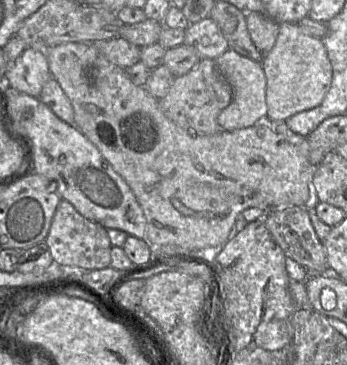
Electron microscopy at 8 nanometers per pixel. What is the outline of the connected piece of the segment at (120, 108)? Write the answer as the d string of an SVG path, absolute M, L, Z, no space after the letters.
M68 42L50 47L45 51L49 70L66 96L69 98L74 111L76 127L91 141L109 162L113 169L125 180L134 193L146 218L146 240L152 246L176 245L187 250L215 251L230 239L230 231L238 216L246 209L260 208L263 210L278 209L289 206L313 208L319 200L312 187L312 179L316 165L309 161L309 145L306 137L288 130L288 135L275 133L266 121L253 126L234 131L221 130L212 135L193 135L176 125L163 113L159 101L151 96L142 86L136 86L128 78L125 70L110 62L94 43Z

